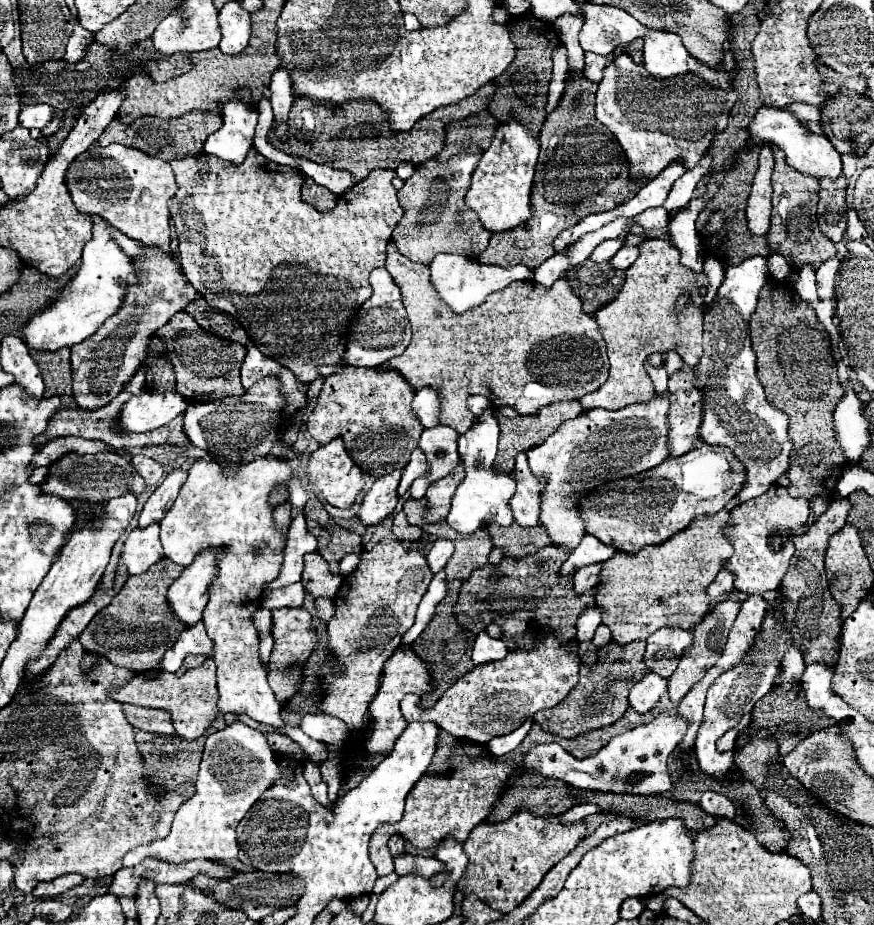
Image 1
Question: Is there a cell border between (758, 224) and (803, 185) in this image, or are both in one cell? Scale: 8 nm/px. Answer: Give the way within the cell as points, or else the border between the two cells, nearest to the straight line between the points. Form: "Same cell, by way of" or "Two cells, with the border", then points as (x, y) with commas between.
Two cells, with the border (766, 235), (769, 232), (771, 226), (771, 197), (773, 194), (773, 188), (771, 185), (771, 175), (774, 169), (774, 155), (771, 147)

